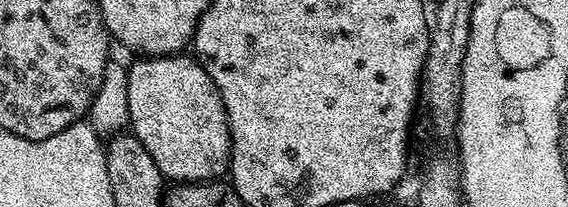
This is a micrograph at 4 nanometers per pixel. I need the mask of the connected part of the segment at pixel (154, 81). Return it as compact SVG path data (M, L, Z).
M187 53L144 56L127 67L131 133L154 156L165 179L177 182L211 182L227 175L232 137L222 96L195 57Z

